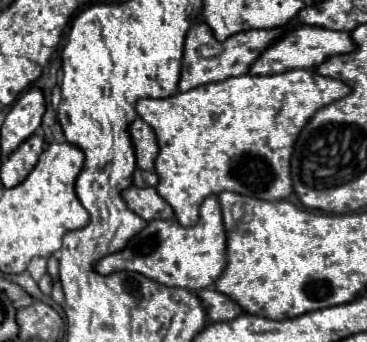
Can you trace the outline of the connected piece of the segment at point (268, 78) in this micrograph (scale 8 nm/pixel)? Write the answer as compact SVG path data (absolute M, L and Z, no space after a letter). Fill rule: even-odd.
M291 69L291 71L285 71L285 73L279 73L279 75L241 75L241 77L229 77L225 81L217 81L217 83L207 83L207 85L201 85L201 87L195 87L187 93L179 93L173 101L171 99L139 99L137 101L137 113L139 117L149 123L155 133L157 133L157 139L159 139L159 157L155 161L155 173L159 175L159 185L157 185L157 191L159 195L173 207L177 219L181 225L189 227L189 225L195 225L199 221L199 207L203 203L205 197L209 195L219 195L223 191L233 191L233 193L239 193L239 195L249 195L249 197L257 197L257 199L265 199L265 201L279 201L279 199L287 199L293 191L293 185L291 185L291 153L293 153L293 145L301 133L301 129L305 127L305 123L315 115L317 109L345 97L351 93L351 87L345 85L343 81L339 79L333 79L333 77L323 77L315 71L309 71L309 69Z

